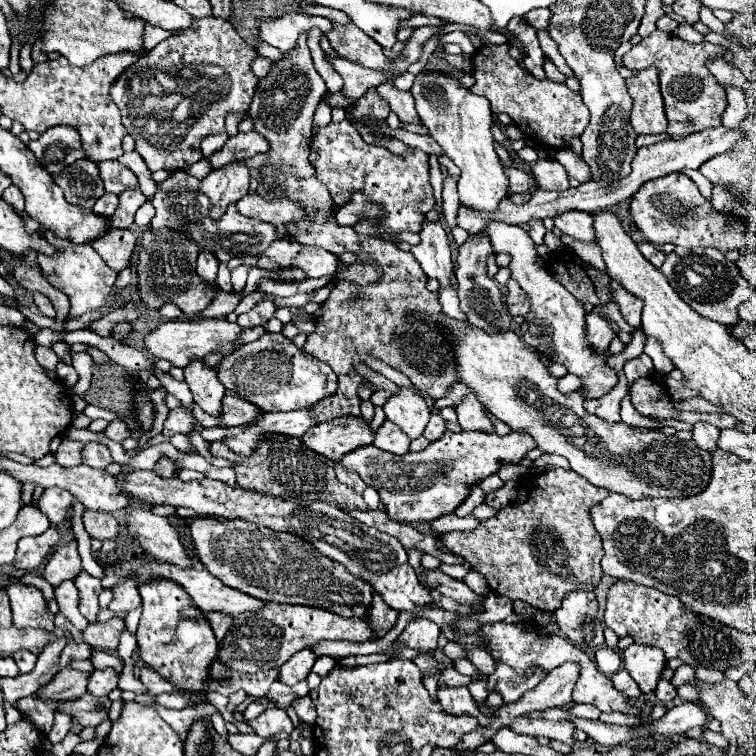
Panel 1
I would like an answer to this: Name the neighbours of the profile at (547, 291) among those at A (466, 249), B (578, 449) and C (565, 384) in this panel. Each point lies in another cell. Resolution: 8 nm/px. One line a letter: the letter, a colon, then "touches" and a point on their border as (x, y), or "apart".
A: touches (489, 241)
B: touches (531, 346)
C: touches (579, 377)

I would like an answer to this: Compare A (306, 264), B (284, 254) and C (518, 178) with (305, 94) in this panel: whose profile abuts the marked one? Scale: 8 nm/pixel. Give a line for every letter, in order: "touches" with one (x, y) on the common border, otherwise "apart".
A: touches (329, 251)
B: touches (297, 241)
C: apart

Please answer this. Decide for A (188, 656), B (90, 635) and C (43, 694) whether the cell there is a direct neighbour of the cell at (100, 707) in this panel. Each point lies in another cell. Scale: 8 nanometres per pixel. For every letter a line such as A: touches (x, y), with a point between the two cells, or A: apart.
A: apart
B: apart
C: touches (72, 697)

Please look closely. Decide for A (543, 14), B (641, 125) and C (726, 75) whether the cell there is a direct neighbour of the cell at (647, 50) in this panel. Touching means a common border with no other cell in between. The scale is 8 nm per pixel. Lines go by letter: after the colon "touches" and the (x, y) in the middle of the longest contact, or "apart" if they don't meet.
A: apart
B: touches (660, 92)
C: touches (710, 71)

